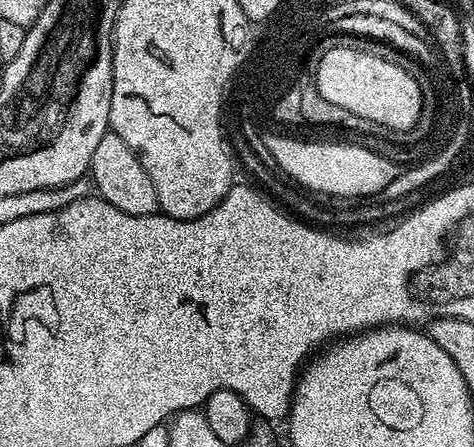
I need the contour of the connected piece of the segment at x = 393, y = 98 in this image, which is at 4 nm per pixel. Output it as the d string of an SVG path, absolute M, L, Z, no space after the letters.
M336 49L323 55L318 68L318 89L328 102L347 111L350 118L359 116L370 126L392 126L392 130L413 128L421 117L422 96L416 78L402 68L369 50Z

